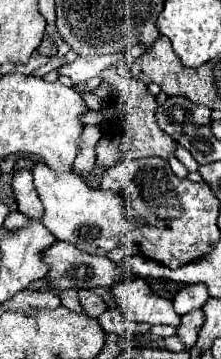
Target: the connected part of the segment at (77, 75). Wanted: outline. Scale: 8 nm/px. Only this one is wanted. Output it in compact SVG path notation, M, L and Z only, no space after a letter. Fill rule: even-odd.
M93 55L93 57L77 57L73 63L67 63L57 69L59 75L67 75L73 79L73 83L83 83L91 77L97 77L101 69L113 65L119 61L121 55Z

